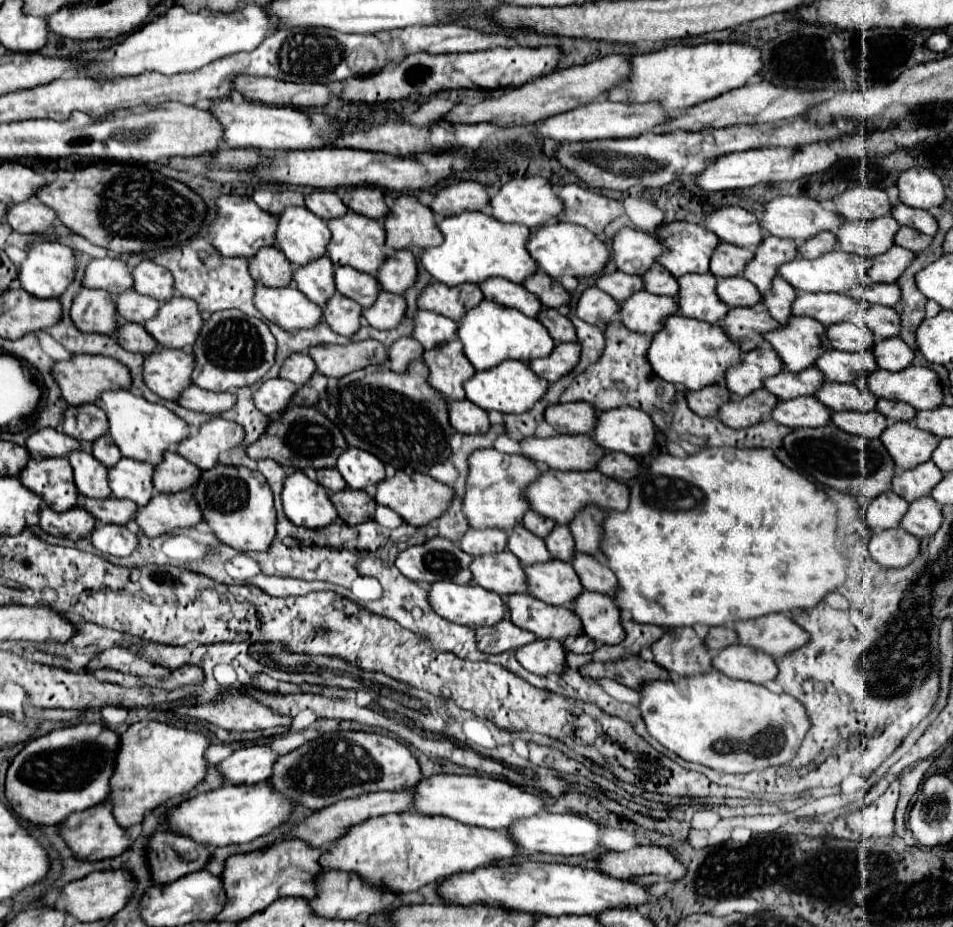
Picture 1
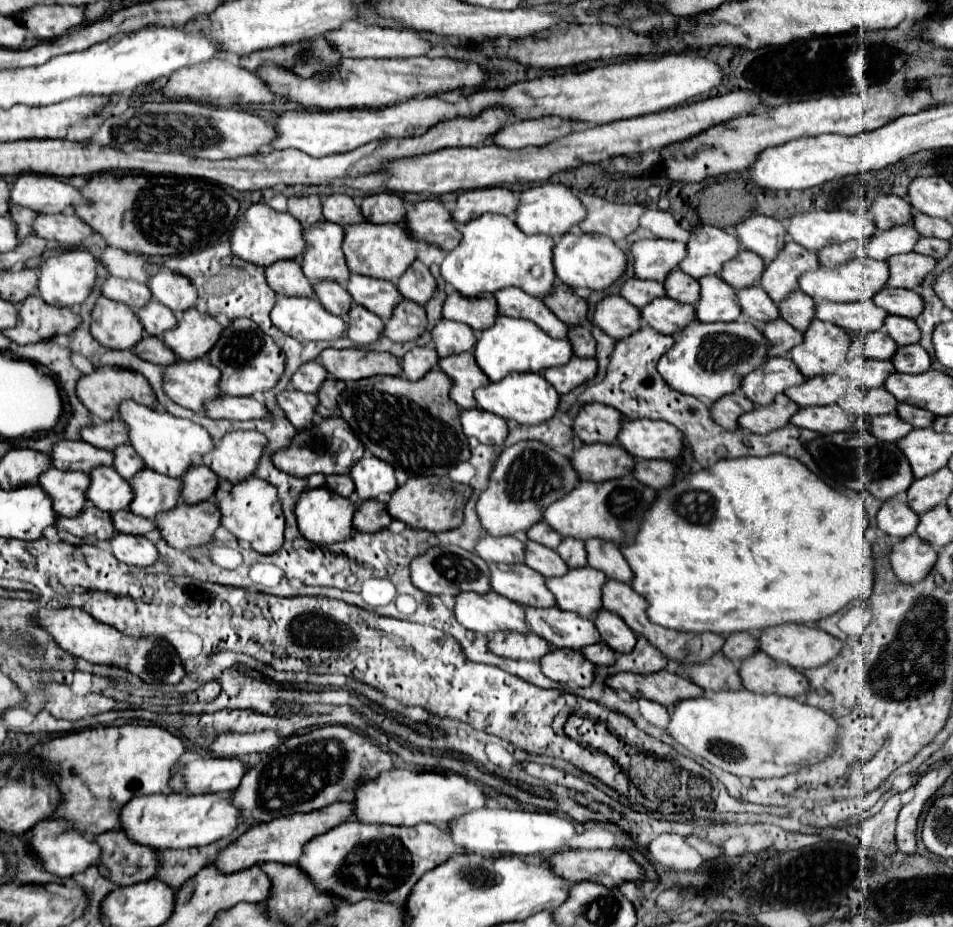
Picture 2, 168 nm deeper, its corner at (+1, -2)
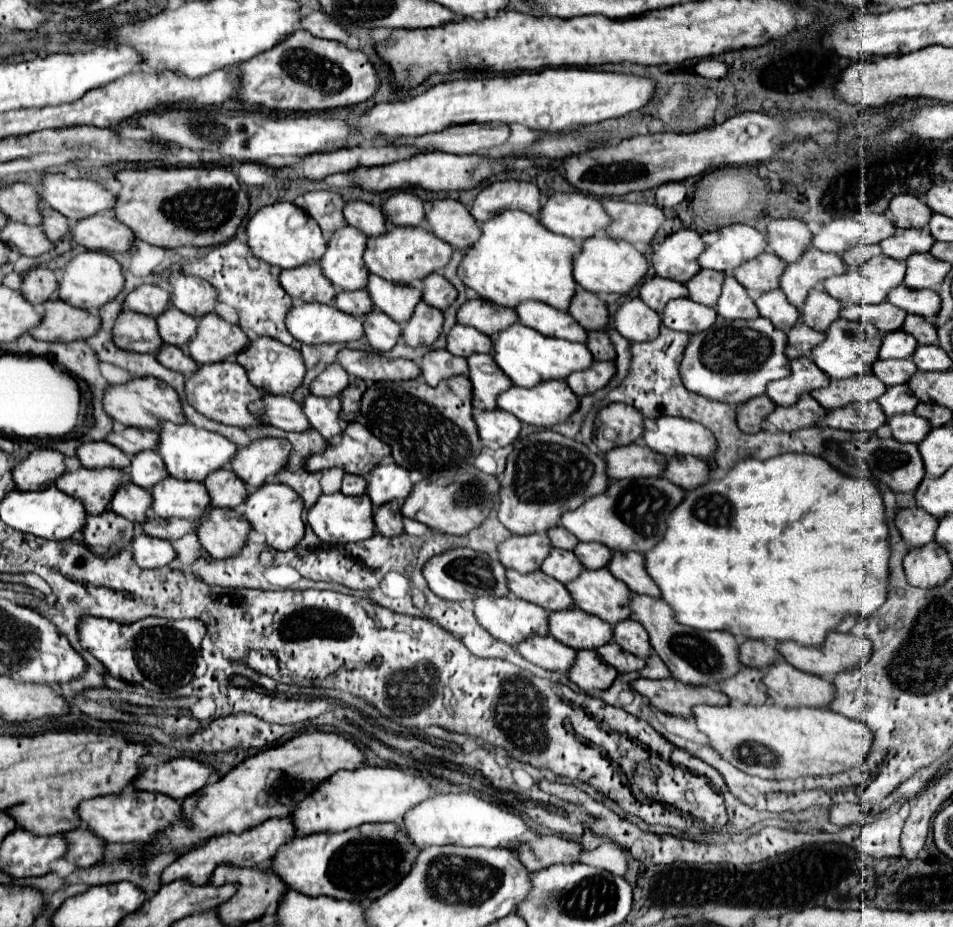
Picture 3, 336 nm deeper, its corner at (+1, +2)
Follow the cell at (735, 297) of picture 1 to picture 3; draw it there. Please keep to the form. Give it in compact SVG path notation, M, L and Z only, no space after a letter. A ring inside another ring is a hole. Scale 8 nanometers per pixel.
M770 290L770 292L760 294L754 300L754 304L756 304L760 316L768 318L780 330L790 328L790 324L796 324L800 318L798 308L788 304L788 300L784 300L784 292L780 292L780 290Z

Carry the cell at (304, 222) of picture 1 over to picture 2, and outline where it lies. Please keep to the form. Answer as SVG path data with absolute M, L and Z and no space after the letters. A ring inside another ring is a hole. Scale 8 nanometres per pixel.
M318 222L304 228L306 252L302 256L302 270L308 280L336 280L346 284L350 270L344 260L342 240L344 230L334 222Z

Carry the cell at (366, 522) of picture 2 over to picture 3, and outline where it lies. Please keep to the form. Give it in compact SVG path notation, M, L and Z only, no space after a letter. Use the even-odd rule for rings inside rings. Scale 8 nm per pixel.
M396 500L376 506L374 514L372 514L374 526L380 534L384 536L398 536L402 534L402 514L400 514L400 504Z

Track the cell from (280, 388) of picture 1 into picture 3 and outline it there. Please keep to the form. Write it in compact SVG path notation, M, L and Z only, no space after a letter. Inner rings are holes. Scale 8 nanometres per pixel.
M306 396L300 402L310 426L320 432L326 440L332 440L332 436L338 436L342 432L340 420L338 420L338 412L340 412L340 398L338 396L330 396L330 398L322 398L322 396Z

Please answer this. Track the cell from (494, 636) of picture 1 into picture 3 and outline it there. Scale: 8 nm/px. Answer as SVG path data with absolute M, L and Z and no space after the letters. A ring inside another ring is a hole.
M532 636L528 640L522 640L516 650L528 662L558 672L566 672L572 666L576 654L576 650L560 644L558 640L552 640L552 636Z

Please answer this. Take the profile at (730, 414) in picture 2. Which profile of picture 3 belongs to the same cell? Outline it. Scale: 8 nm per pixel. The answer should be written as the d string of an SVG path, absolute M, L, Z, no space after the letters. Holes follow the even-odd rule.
M766 396L750 398L748 402L740 404L736 410L736 424L742 432L758 432L762 428L764 416L768 416L776 406L766 400Z

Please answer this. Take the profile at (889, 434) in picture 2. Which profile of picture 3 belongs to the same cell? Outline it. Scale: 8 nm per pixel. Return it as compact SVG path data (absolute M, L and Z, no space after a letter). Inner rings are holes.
M896 414L892 418L888 418L886 422L892 430L892 436L898 442L914 442L918 444L930 430L928 420L916 416L916 414Z

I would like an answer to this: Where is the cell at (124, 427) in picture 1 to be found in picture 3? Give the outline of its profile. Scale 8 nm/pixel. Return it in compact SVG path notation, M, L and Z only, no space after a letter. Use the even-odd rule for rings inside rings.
M160 420L158 426L158 454L164 460L164 466L170 476L184 478L184 480L204 480L212 470L222 468L228 464L228 460L236 454L236 446L226 440L224 436L216 432L208 432L204 428L198 428L190 422L186 424L172 424L168 420Z

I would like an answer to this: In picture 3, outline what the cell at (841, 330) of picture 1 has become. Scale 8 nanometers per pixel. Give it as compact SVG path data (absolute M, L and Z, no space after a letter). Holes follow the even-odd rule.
M902 330L888 332L884 334L882 346L880 346L880 358L910 358L916 346L918 342L910 334Z

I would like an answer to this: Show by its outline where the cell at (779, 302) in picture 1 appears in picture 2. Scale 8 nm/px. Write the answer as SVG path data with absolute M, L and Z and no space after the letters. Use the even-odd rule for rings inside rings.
M802 290L792 292L790 298L778 304L778 308L780 308L780 316L800 332L808 330L808 324L812 324L812 320L816 318L814 300Z

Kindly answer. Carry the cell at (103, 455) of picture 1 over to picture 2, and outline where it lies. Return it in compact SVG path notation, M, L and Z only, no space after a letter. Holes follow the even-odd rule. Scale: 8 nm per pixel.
M124 444L124 446L118 446L114 450L114 468L116 472L130 480L132 476L136 476L136 472L142 472L146 468L144 460L140 460L140 456L136 456L136 450L130 446L130 444Z

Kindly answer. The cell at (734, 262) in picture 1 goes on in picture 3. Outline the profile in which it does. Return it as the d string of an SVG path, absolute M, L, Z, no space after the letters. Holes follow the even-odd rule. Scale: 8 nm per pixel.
M762 252L760 256L742 262L732 274L748 292L760 294L778 288L776 280L782 270L784 270L784 262L776 254Z

